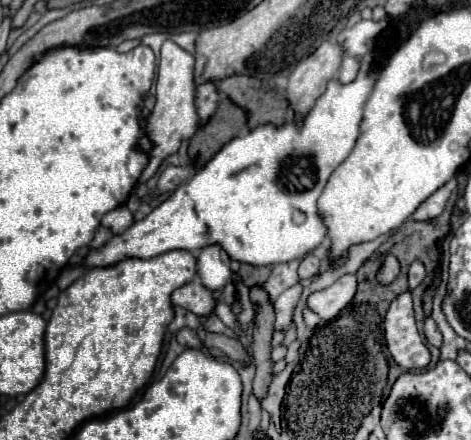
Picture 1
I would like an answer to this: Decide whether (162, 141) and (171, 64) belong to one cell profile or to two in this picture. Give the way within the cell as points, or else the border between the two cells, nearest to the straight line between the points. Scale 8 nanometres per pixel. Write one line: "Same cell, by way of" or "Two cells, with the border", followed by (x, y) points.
Same cell, by way of (174, 102)

